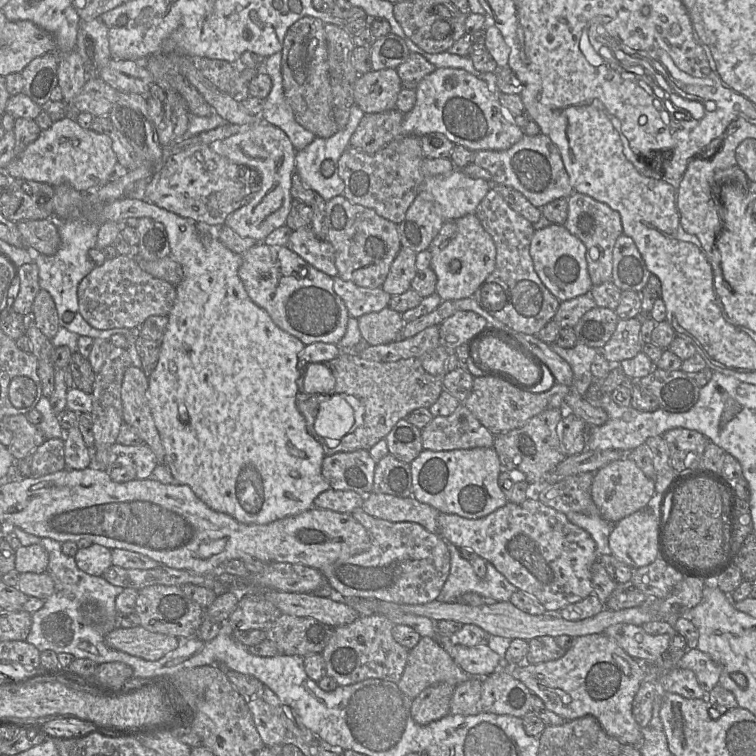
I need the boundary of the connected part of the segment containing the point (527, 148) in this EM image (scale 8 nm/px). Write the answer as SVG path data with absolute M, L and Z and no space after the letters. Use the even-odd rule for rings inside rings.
M542 133L536 136L524 135L506 150L473 152L472 163L487 170L493 184L502 184L518 190L538 208L559 198L569 198L574 192L558 148Z

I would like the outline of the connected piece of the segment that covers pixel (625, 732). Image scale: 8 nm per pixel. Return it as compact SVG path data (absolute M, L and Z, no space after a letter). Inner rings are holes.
M589 634L584 636L576 637L573 645L566 650L565 654L556 660L551 660L538 664L526 664L522 663L521 665L509 665L511 667L511 674L518 680L520 680L534 695L539 697L547 709L554 712L555 714L561 716L565 721L575 720L577 718L584 717L586 715L591 715L595 717L604 731L611 737L617 739L621 743L633 745L639 747L642 742L642 732L641 727L638 725L632 714L632 704L634 697L639 690L641 684L648 679L648 672L646 666L629 656L613 639L609 638L605 634Z

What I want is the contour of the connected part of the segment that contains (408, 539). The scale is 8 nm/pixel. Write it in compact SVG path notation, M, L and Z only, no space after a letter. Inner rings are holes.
M361 508L351 513L368 532L370 547L325 566L322 574L342 598L377 599L397 604L423 605L438 599L450 573L448 543L413 522L375 518Z

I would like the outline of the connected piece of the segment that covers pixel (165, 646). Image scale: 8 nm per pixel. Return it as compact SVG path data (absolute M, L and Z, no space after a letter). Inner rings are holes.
M136 626L115 628L105 636L104 642L111 649L147 661L157 661L175 650L180 640L174 636L151 632L142 626Z

